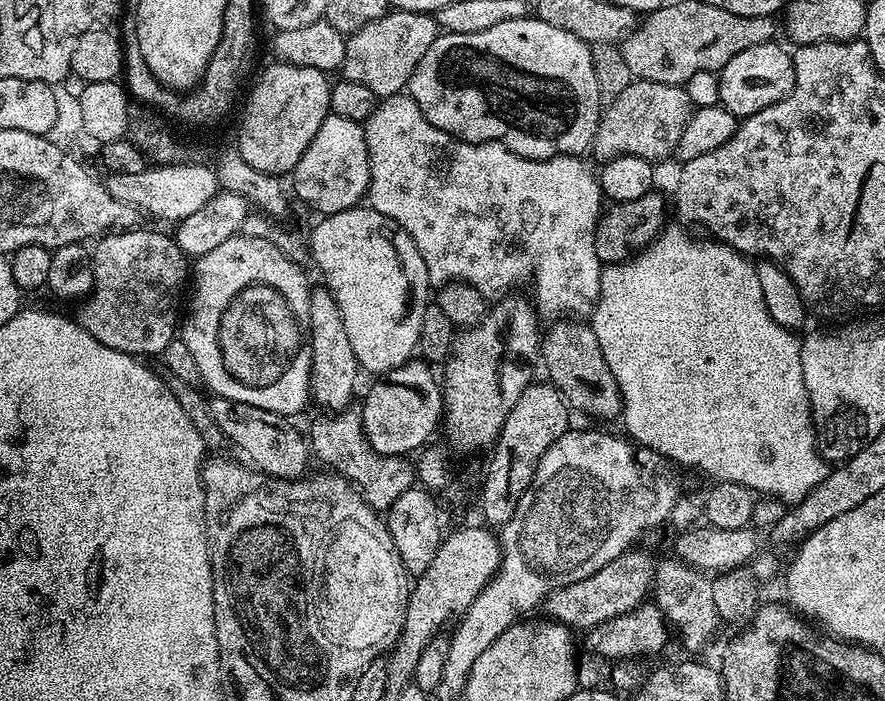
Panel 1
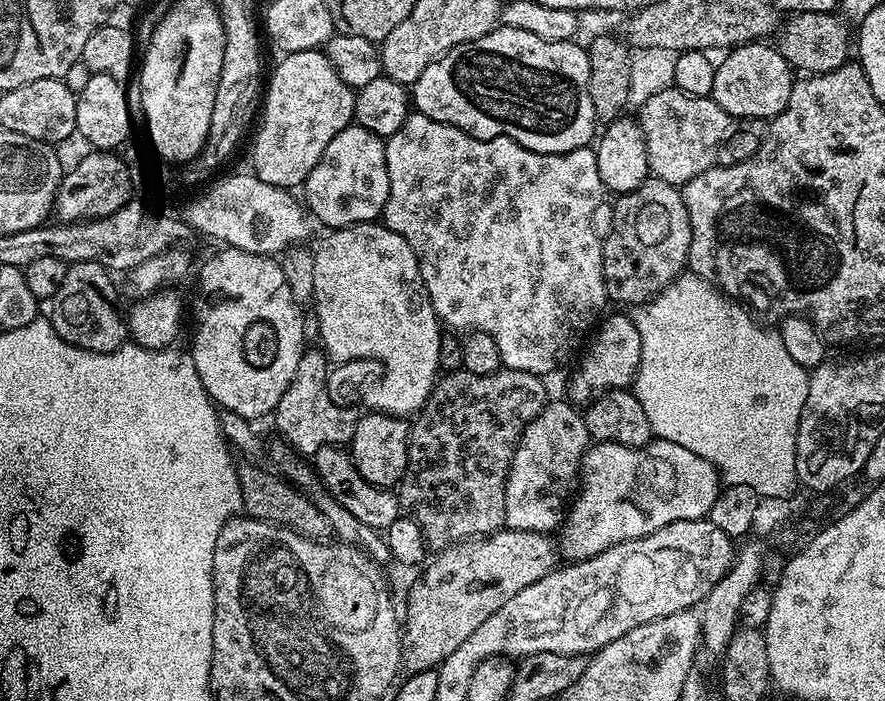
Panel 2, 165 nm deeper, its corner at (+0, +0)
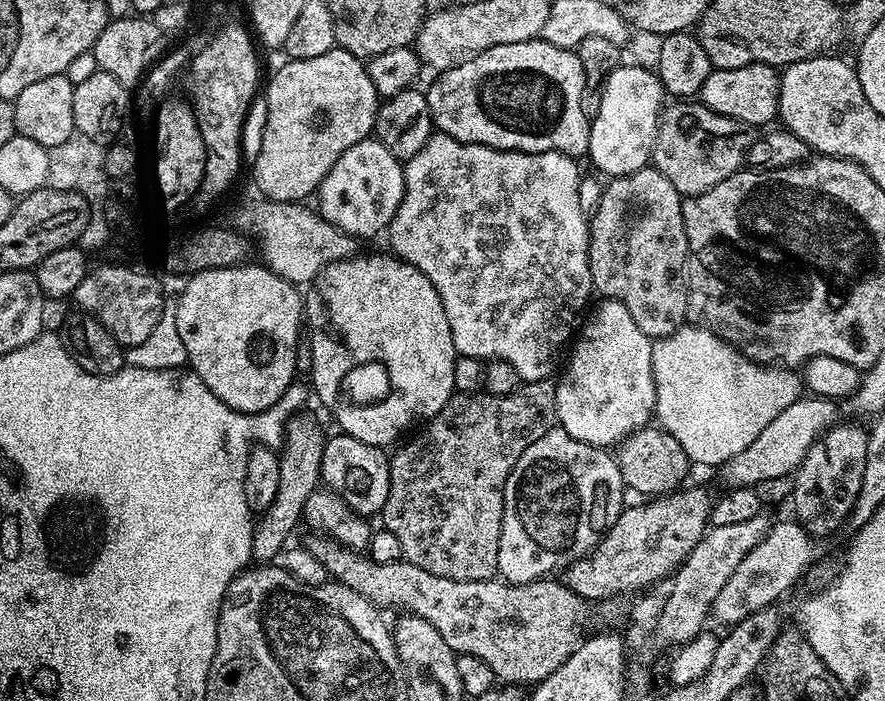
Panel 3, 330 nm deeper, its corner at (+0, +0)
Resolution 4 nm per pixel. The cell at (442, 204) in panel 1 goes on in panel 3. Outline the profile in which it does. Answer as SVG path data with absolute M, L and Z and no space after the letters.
M437 131L426 142L426 146L422 146L422 150L418 150L418 154L414 154L414 158L404 164L404 197L386 229L388 244L392 247L389 249L406 263L422 270L422 274L430 278L434 290L438 290L438 298L442 298L442 310L446 310L446 322L450 322L450 334L454 338L457 353L472 356L481 362L504 360L514 366L524 382L546 380L553 375L552 367L556 364L560 347L573 339L574 329L582 313L589 307L588 299L594 296L588 262L588 220L586 208L584 212L580 205L580 168L576 164L579 163L573 157L561 152L507 152L481 144L463 144L458 142L458 138L450 138L445 132Z

